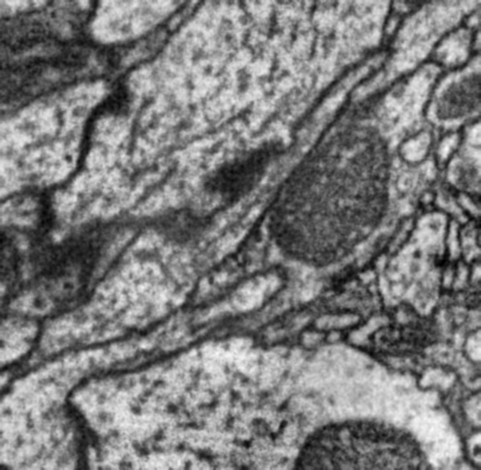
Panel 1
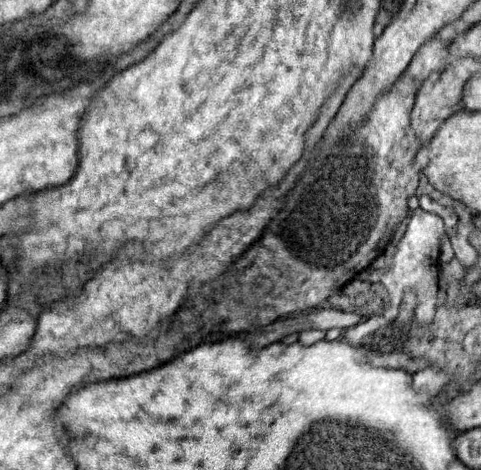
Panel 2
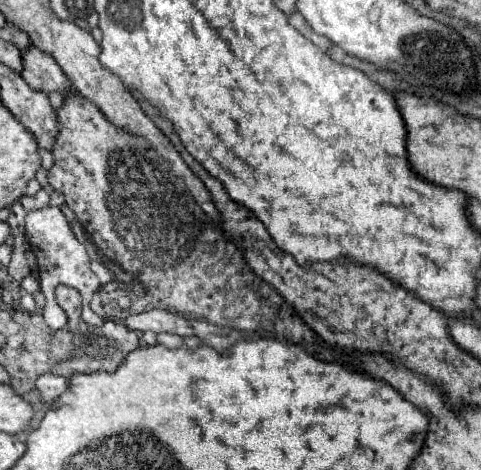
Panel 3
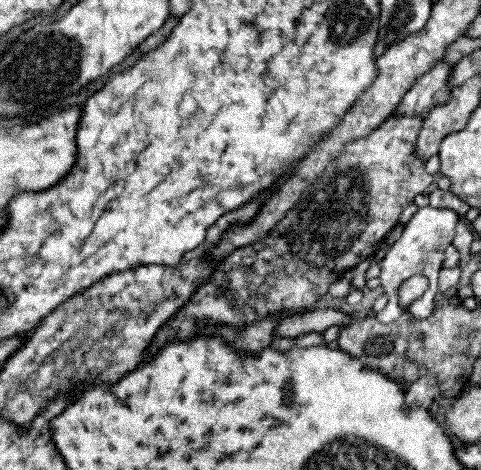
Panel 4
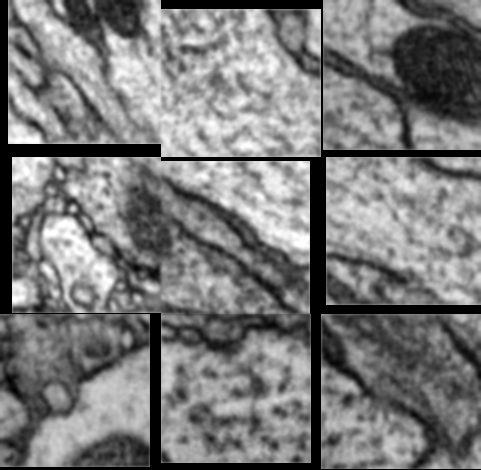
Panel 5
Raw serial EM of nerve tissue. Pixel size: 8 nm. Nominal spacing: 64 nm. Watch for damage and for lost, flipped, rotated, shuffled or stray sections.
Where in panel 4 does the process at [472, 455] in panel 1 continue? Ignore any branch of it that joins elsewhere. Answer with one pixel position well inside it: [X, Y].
[480, 460]

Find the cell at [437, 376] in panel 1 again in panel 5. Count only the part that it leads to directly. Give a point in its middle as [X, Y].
[55, 395]

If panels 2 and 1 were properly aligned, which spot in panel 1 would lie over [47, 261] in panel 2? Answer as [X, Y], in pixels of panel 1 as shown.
[47, 262]

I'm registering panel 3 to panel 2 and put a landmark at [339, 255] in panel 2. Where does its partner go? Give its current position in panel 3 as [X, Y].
[147, 252]

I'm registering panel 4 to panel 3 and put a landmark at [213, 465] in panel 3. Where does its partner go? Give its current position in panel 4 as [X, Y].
[267, 468]

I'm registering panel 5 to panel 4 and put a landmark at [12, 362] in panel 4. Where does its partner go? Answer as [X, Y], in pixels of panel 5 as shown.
[472, 366]

